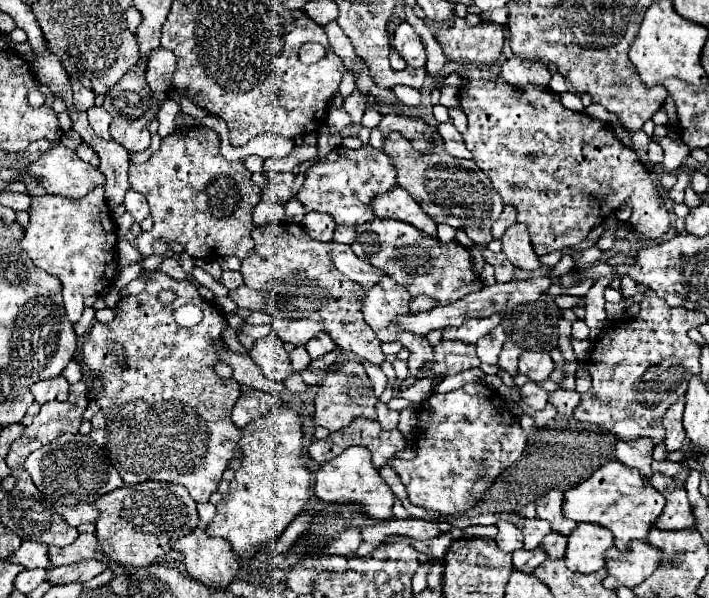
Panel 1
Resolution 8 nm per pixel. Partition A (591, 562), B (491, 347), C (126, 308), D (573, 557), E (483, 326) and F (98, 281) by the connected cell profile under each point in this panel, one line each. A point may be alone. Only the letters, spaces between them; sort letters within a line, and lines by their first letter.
A D
B
C
E
F

